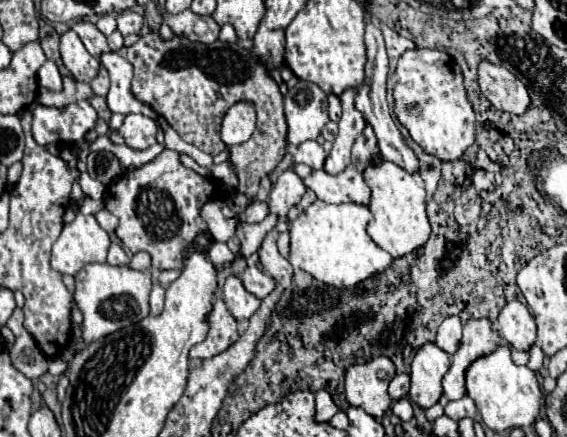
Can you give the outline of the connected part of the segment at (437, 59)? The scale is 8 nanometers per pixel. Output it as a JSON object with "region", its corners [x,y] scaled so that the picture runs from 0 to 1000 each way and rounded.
{"region":[[[730,110],[705,128],[698,151],[702,188],[695,197],[695,261],[723,302],[741,339],[780,371],[815,362],[840,316],[840,261],[825,233],[811,151],[776,114]]]}

